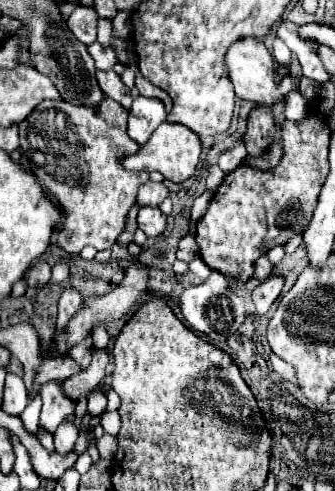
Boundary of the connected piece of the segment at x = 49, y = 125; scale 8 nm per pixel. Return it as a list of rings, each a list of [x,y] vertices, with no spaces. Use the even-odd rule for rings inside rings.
[[[105,98],[103,104],[95,110],[73,104],[67,104],[65,112],[33,110],[29,118],[19,124],[19,138],[21,138],[21,150],[29,158],[33,174],[37,174],[45,190],[63,208],[63,228],[59,230],[57,244],[67,254],[79,254],[87,244],[95,246],[97,250],[111,248],[117,236],[123,232],[127,212],[135,204],[135,194],[139,186],[149,180],[147,172],[131,172],[121,166],[121,160],[125,156],[137,154],[139,150],[139,144],[127,136],[127,110],[111,98]]]

